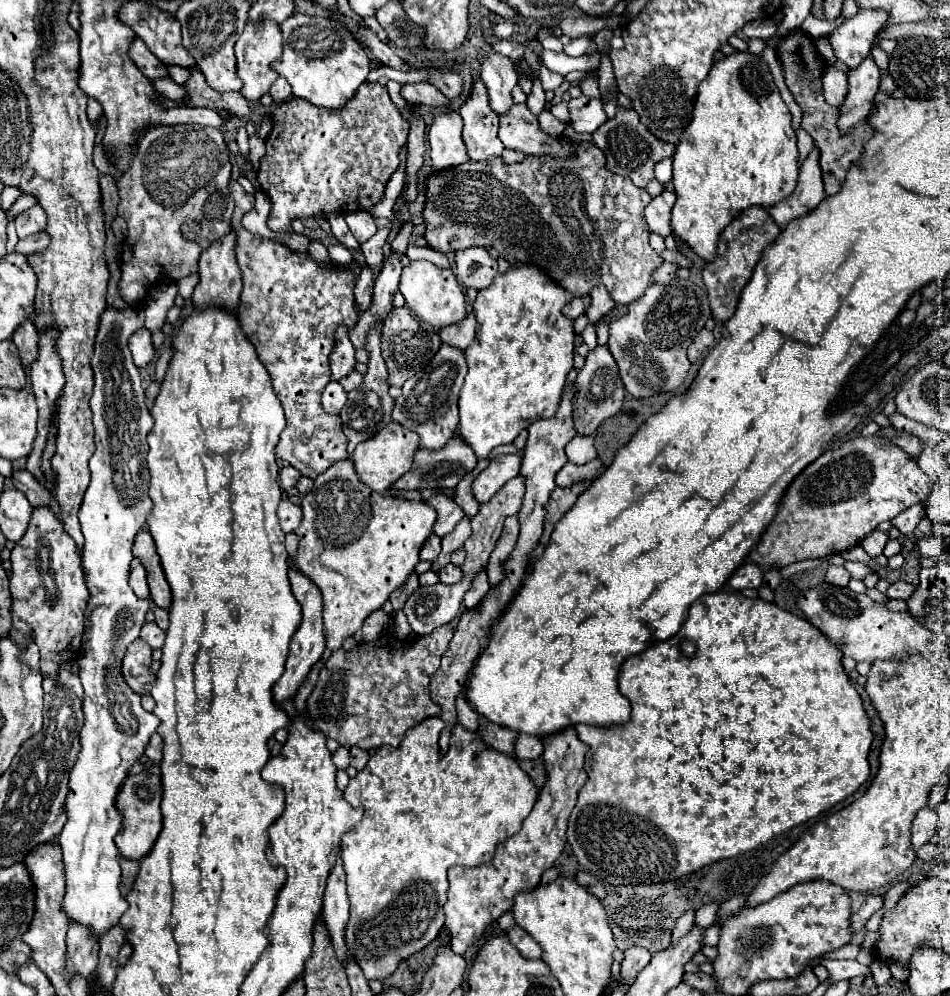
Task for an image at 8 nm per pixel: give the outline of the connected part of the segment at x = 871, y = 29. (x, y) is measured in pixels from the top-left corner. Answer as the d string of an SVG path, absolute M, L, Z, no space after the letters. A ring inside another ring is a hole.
M859 10L829 36L837 60L847 64L847 68L859 66L869 56L873 40L887 20L887 10Z

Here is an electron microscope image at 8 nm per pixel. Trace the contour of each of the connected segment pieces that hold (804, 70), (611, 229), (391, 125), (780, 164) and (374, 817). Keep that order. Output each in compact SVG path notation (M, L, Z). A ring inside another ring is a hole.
M795 30L791 34L785 36L783 44L777 48L777 56L779 62L783 66L785 72L785 82L789 86L789 92L793 94L795 102L801 106L803 110L803 122L801 128L807 130L811 134L811 138L815 140L815 144L821 150L821 158L819 158L819 166L823 172L823 184L825 184L825 194L833 196L839 192L841 182L845 180L845 174L851 166L851 162L857 162L861 152L863 152L863 144L873 136L873 130L869 128L869 122L863 120L861 124L857 124L849 134L841 136L841 132L837 130L837 116L839 116L839 108L829 106L823 100L823 86L821 86L821 76L823 76L823 58L817 54L815 44L811 40L809 34L805 34L803 30Z
M583 142L577 148L577 156L573 160L553 160L553 158L545 158L545 156L527 156L523 162L517 164L503 164L501 158L493 158L487 162L473 162L469 160L467 164L461 164L461 168L453 168L453 172L443 172L441 176L433 176L429 174L429 182L427 182L427 200L425 200L425 240L433 250L439 252L459 252L465 250L469 246L493 246L507 262L527 262L527 264L537 264L539 268L543 268L559 286L563 286L565 290L573 292L575 296L587 296L591 292L593 286L603 284L611 298L617 304L631 304L633 300L641 298L647 290L647 286L651 284L651 274L655 268L659 268L663 264L663 258L651 248L649 244L649 230L643 218L643 210L645 206L651 202L651 196L647 194L645 188L637 188L631 180L625 180L623 176L617 176L613 172L609 172L605 168L605 156L603 152L593 144L593 142Z
M365 82L357 96L341 110L313 108L307 100L291 98L273 110L273 130L267 144L267 154L261 162L257 178L263 192L271 200L269 228L273 232L291 232L295 218L311 218L315 214L347 214L355 212L355 204L361 210L371 210L383 200L385 186L391 174L399 168L399 152L407 142L409 122L401 116L397 106L391 102L389 92L379 82Z
M733 52L715 62L707 78L699 84L693 106L693 120L679 138L673 154L673 192L677 196L673 206L671 228L673 236L683 238L687 246L705 262L717 256L717 240L721 230L745 208L759 204L771 208L777 200L785 200L797 184L799 152L797 138L791 126L791 112L773 82L773 74L761 56L751 52Z
M431 716L431 718L425 718L423 722L419 722L417 726L409 728L405 738L401 740L401 744L397 748L393 746L381 746L377 748L377 752L369 758L367 762L367 768L363 768L351 782L349 786L345 788L343 796L349 804L359 804L365 808L365 814L361 818L361 824L355 826L353 834L345 834L345 838L353 838L353 842L349 842L349 846L343 846L343 862L345 862L345 872L347 872L347 894L349 894L349 900L351 900L351 916L349 916L349 924L345 928L345 940L347 940L347 948L349 952L357 958L359 966L363 968L367 980L371 978L377 978L377 980L385 980L387 976L391 976L399 962L405 960L407 956L423 950L427 944L431 944L437 936L439 936L439 930L443 928L445 924L445 914L443 914L443 904L447 900L447 870L449 866L479 866L479 864L485 864L491 860L495 848L499 842L507 840L509 836L517 834L523 820L529 816L533 804L537 802L537 796L539 796L539 788L533 784L533 780L529 778L529 774L525 774L521 768L519 768L519 762L517 758L509 756L509 754L503 754L503 752L497 752L495 748L483 744L483 740L479 740L479 734L477 732L471 732L467 728L463 728L461 724L455 724L455 728L451 730L451 744L449 744L449 750L447 754L441 754L439 750L439 732L441 732L441 726L443 726L443 720L439 716Z

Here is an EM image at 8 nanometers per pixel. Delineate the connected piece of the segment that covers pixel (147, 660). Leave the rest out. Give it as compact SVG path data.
M135 638L127 646L123 662L121 662L121 672L123 672L125 682L139 696L147 694L145 684L155 680L155 674L149 668L151 666L151 652L153 650L149 648L149 644L145 644L141 638Z

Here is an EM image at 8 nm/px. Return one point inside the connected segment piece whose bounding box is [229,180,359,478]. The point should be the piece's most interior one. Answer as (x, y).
(290, 307)

